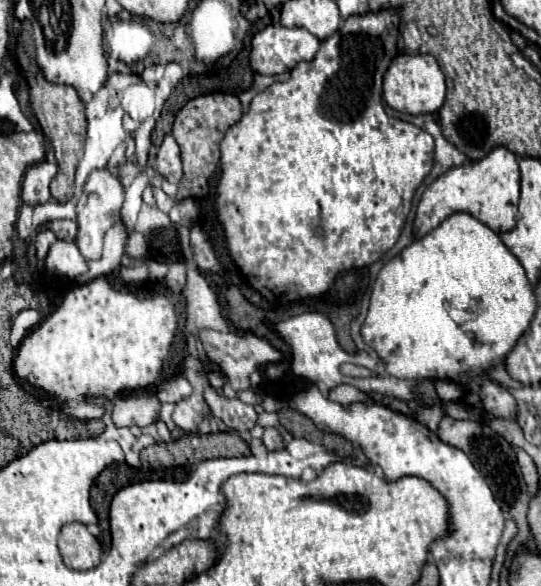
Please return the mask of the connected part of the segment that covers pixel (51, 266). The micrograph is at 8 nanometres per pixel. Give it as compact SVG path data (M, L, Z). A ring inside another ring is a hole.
M56 240L48 250L46 270L50 276L66 276L74 280L88 272L88 260L80 254L76 242Z

